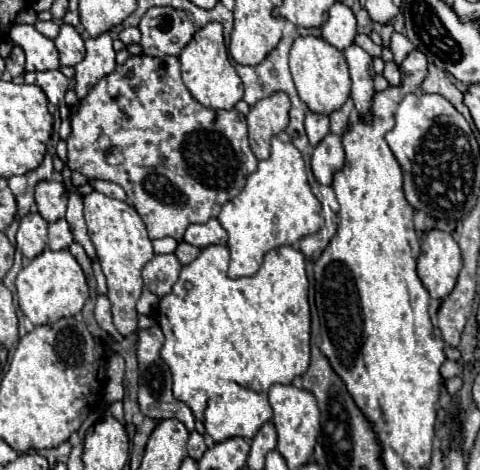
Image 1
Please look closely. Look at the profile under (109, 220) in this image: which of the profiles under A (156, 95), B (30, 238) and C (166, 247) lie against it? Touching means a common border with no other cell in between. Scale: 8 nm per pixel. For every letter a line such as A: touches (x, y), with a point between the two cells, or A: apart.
A: touches (141, 219)
B: apart
C: touches (152, 246)

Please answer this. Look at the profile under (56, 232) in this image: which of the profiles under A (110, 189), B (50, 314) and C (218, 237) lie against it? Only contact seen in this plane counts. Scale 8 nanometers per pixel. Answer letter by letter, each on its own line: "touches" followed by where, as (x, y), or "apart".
A: apart
B: touches (56, 250)
C: apart

